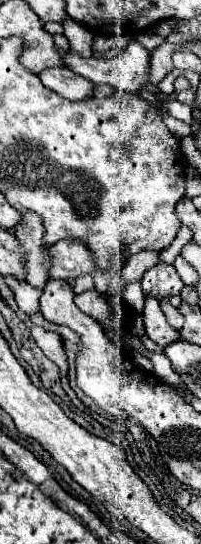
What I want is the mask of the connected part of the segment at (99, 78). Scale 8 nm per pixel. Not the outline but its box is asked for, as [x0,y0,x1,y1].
[62,40,150,94]

